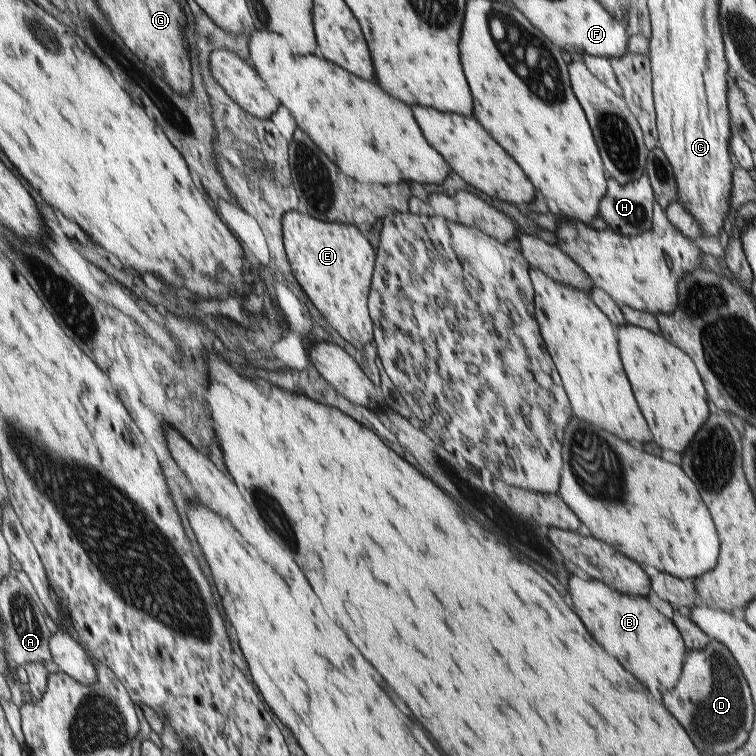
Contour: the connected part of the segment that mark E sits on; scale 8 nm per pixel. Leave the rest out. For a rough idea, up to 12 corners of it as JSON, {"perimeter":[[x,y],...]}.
{"perimeter":[[281,220],[293,275],[358,350],[374,250],[354,225]]}

